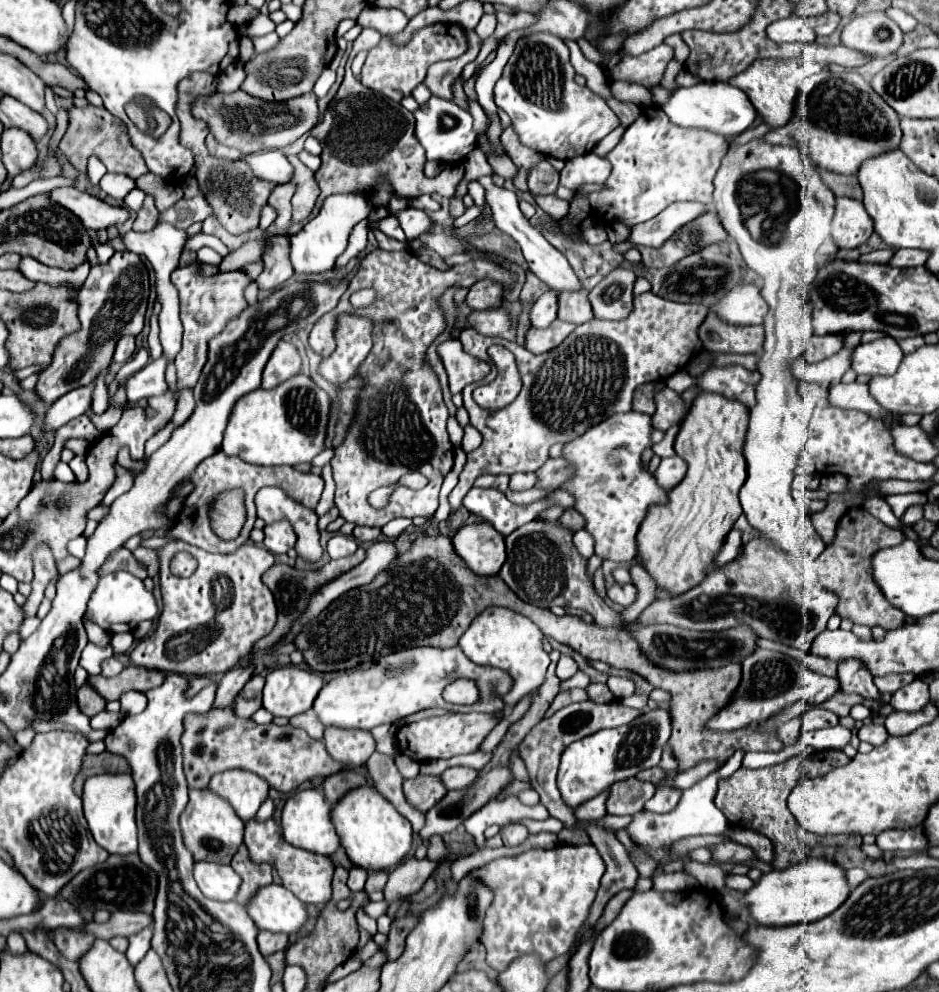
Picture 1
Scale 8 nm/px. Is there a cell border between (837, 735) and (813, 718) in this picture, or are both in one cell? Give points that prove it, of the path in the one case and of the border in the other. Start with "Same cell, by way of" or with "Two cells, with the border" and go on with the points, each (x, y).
Two cells, with the border (803, 730), (814, 731), (822, 728), (837, 726), (839, 724)

